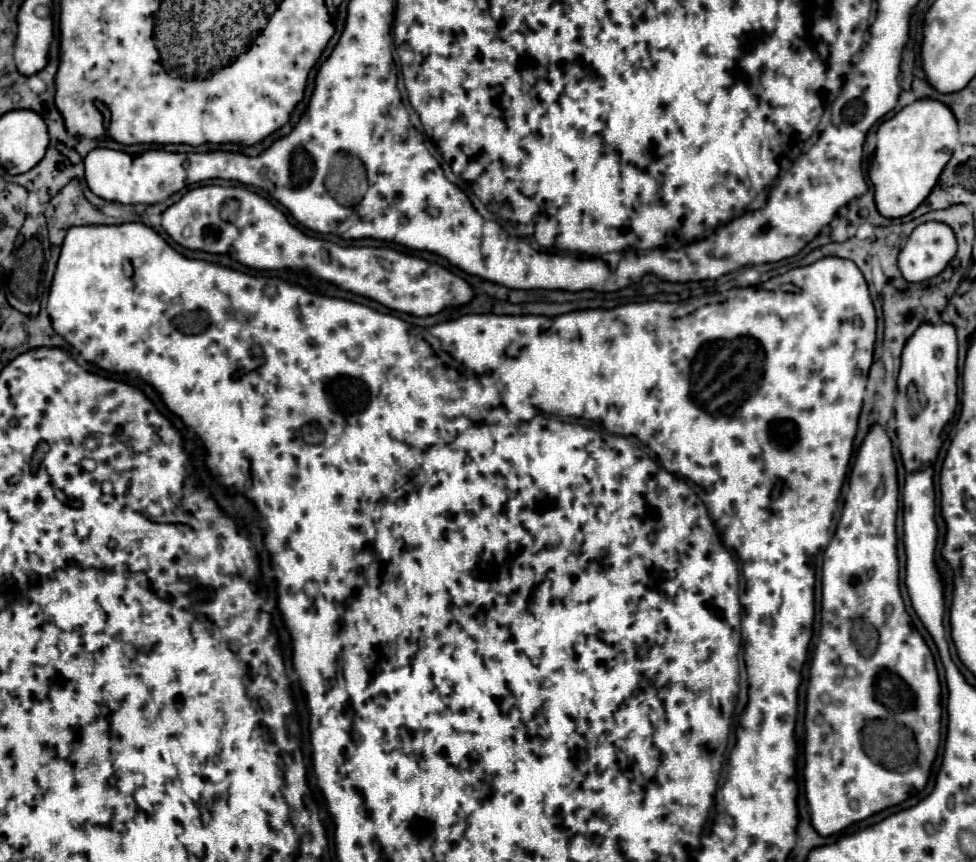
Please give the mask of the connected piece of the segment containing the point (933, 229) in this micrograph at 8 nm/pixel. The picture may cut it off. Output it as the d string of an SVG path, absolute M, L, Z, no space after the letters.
M924 222L914 228L906 246L901 249L897 259L898 267L905 280L912 284L918 284L918 282L938 276L948 266L948 262L954 258L956 248L958 248L958 242L956 242L954 230L948 224Z

